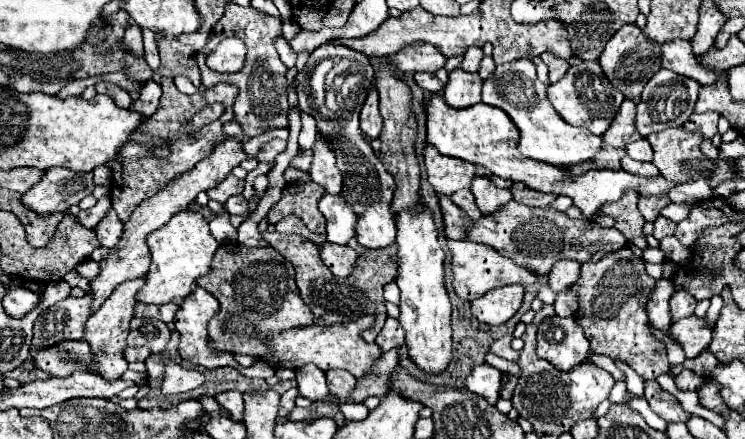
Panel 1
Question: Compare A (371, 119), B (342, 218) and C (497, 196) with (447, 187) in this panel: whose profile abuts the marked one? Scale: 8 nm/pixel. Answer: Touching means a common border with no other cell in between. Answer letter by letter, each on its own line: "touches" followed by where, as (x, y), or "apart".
A: apart
B: apart
C: touches (473, 178)

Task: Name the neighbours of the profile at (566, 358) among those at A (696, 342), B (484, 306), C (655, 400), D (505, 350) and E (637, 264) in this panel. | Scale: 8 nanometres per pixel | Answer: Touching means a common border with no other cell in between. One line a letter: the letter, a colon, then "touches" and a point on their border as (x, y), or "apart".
A: apart
B: apart
C: apart
D: apart
E: touches (583, 332)

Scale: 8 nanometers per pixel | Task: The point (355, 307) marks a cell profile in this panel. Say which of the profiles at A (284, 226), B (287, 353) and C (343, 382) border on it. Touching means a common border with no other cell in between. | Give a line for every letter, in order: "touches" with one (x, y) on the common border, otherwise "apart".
A: touches (298, 234)
B: touches (350, 321)
C: apart

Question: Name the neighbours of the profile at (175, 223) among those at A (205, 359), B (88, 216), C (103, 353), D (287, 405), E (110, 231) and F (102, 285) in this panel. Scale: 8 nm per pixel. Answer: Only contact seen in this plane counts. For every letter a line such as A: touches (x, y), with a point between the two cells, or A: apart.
A: touches (187, 295)
B: apart
C: touches (139, 289)
D: apart
E: apart
F: touches (156, 230)

